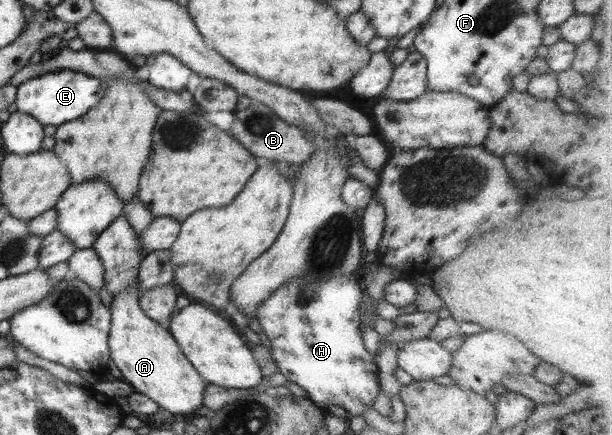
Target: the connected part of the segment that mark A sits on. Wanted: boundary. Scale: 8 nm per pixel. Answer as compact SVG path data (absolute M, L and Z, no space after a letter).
M139 285L128 287L120 295L114 295L110 305L110 332L109 332L109 356L115 362L116 367L122 373L122 380L131 385L134 392L142 393L150 397L152 401L158 403L159 407L170 411L170 413L192 413L202 405L203 393L207 386L198 370L190 364L190 360L184 355L174 336L158 324L140 307L138 298L144 291L140 290Z

